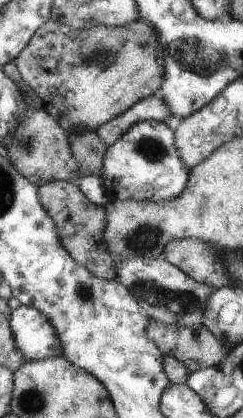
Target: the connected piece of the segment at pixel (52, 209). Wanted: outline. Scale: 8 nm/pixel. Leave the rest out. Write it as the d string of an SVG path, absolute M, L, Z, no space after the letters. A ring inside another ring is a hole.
M52 180L39 185L37 194L41 206L54 220L62 246L75 259L75 262L85 266L87 270L103 280L115 279L117 262L107 250L104 237L105 207L91 202L78 187L78 183L72 180Z

